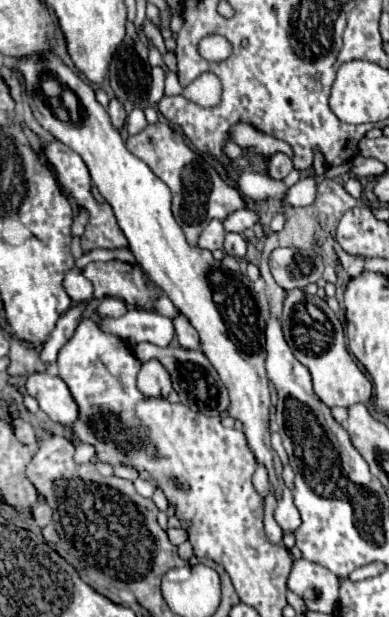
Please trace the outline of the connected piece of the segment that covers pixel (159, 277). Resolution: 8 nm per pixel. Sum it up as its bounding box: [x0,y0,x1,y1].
[16,50,300,532]

